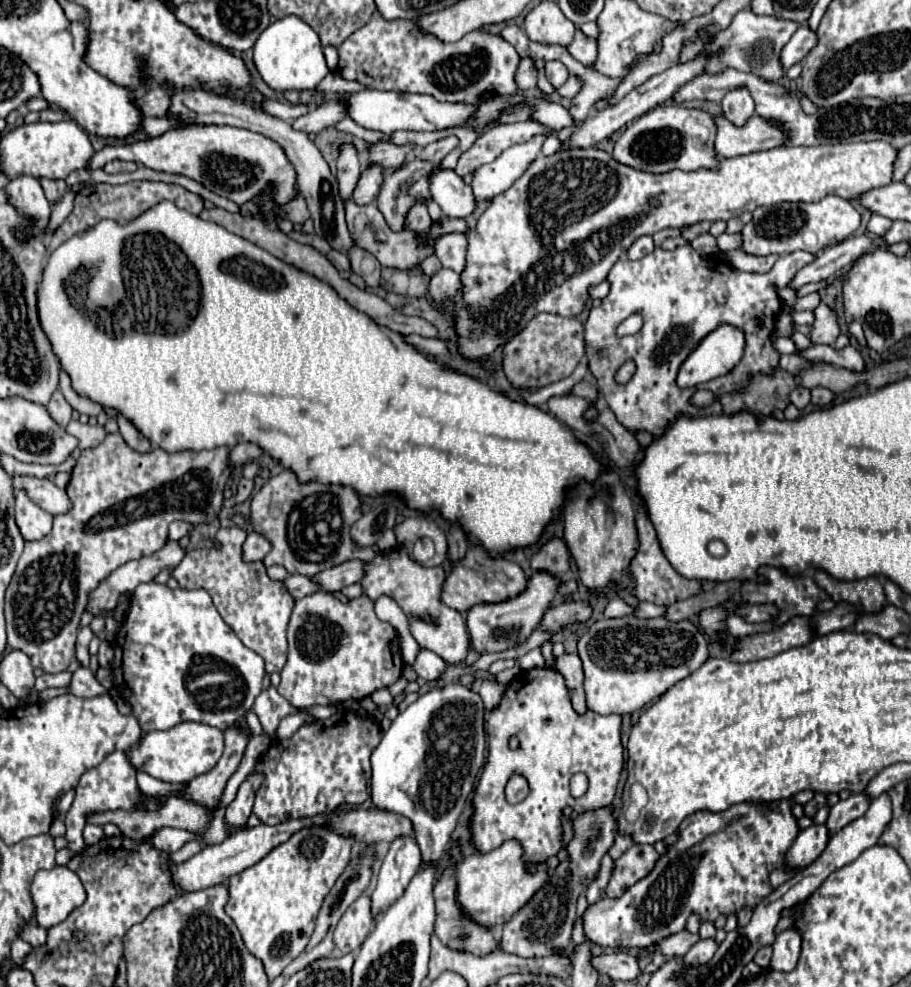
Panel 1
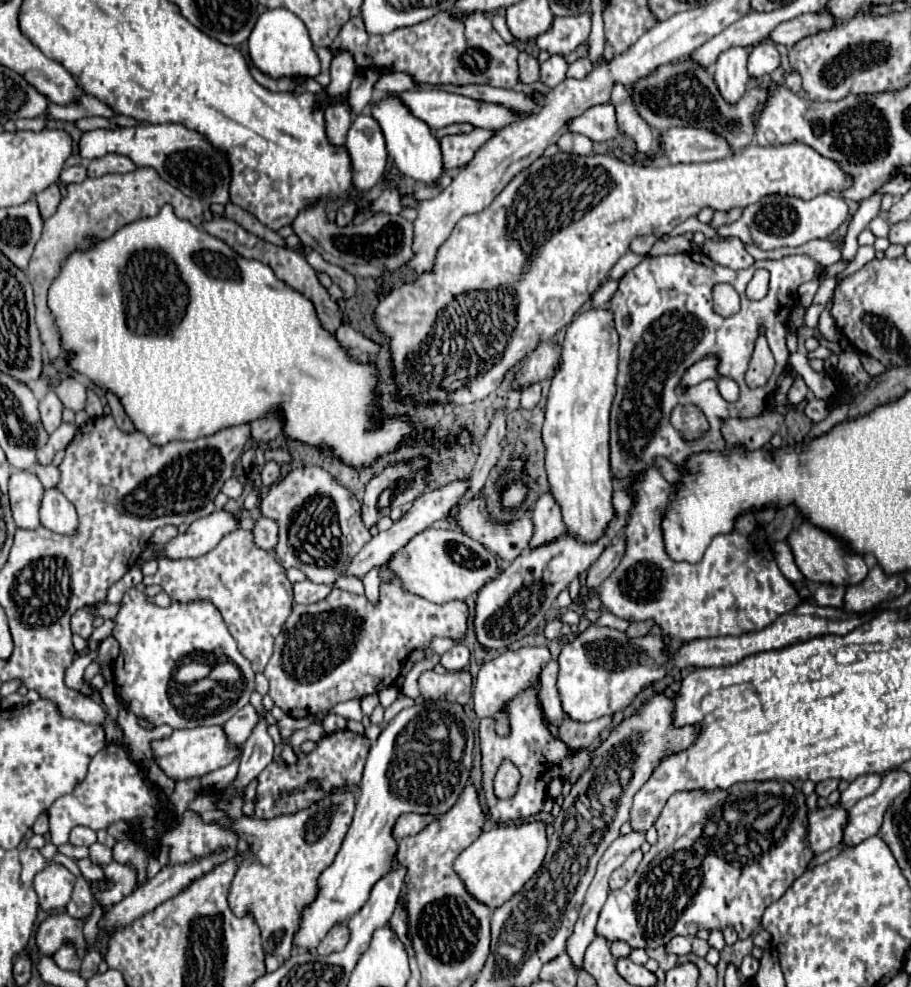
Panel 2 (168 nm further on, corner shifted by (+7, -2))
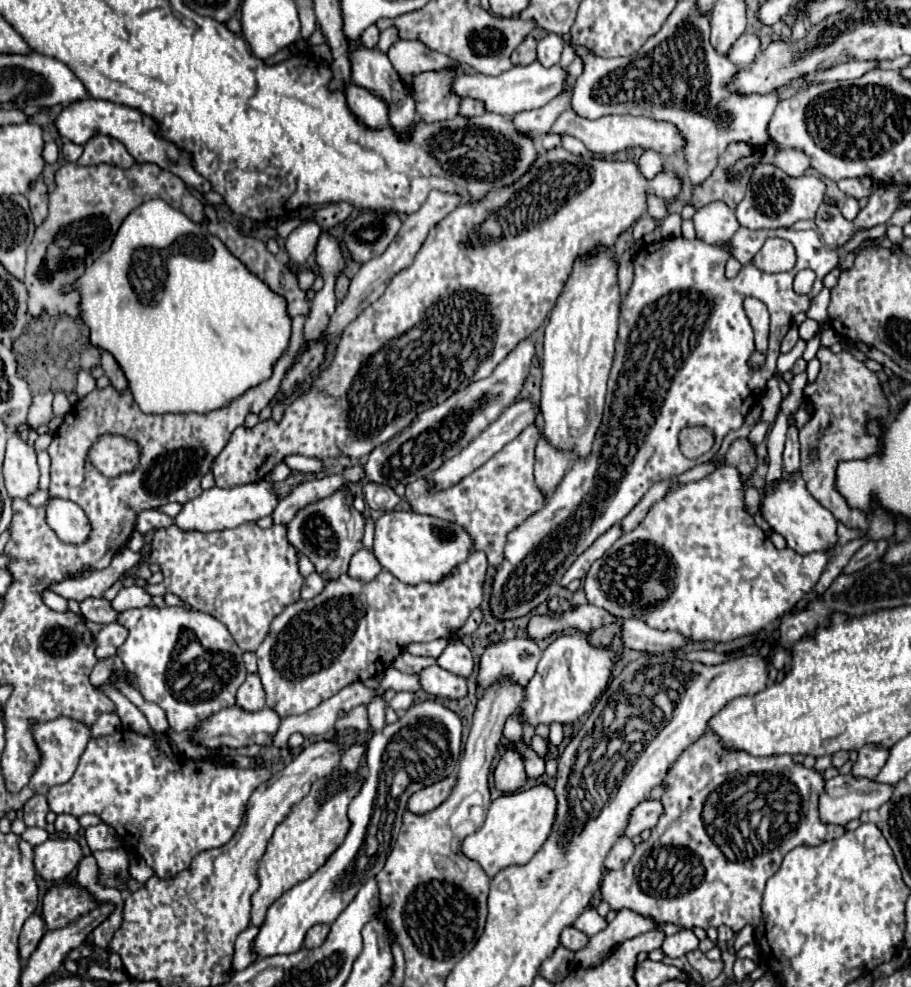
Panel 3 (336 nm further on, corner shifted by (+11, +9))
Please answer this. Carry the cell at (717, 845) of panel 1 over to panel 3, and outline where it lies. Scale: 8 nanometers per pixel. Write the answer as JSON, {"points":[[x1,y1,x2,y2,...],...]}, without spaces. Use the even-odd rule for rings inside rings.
{"points":[[712,732,704,734,698,742,694,742,692,746,688,746,680,756,678,760,670,766,670,770,666,772,666,778,662,782,664,786,664,794,660,798,662,806,664,806,664,814,660,816,658,824,652,828,652,836,642,842,640,846,636,846,636,854,626,862,626,866,622,870,616,870,616,872,608,872,604,878,602,878,602,884,600,884,600,890,602,890,602,900,610,904,610,910,614,912,620,912,620,910,632,910,644,918,650,918,658,924,680,924,684,928,694,928,694,926,700,926,700,928,718,928,722,924,726,924,728,928,732,928,734,932,740,932,746,924,752,924,752,926,758,926,760,922,760,902,762,902,762,892,764,892,764,886,768,882,768,878,772,878,778,870,780,870,780,864,784,860,784,856,798,848,798,846,820,846,828,840,834,840,836,836,842,836,844,834,844,826,828,826,828,824,820,824,820,818,818,818,818,796,824,788,824,780,818,772,814,770,808,770,804,768,802,764,794,764,790,756,768,756,768,758,754,758,754,756,748,756,746,752,728,752,724,748,720,748,720,742,716,740,716,736]]}

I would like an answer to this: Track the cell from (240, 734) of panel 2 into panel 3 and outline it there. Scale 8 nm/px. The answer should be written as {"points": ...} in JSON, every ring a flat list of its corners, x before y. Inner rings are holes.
{"points":[[248,674,246,682,240,686,236,696,236,706,240,706,246,712,260,712,266,706,264,690,256,674]]}

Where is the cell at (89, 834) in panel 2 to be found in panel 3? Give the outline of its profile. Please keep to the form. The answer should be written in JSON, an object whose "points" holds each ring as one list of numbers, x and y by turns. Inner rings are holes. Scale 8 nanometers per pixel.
{"points":[[70,814,58,816,58,818,56,818,56,822,54,822,54,826,56,826,56,830,58,830,58,832,68,834,68,836,76,836,76,834,82,830,82,826,80,826,78,818,76,818,76,816,70,816]]}

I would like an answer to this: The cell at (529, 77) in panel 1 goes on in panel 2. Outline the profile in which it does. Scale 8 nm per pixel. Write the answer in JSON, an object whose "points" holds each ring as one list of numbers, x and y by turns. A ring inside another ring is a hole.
{"points":[[522,51,520,57,518,57,518,67,520,67,520,81,522,83,530,85,530,83,536,83,540,79,540,73,538,73,540,63,538,63,538,59,534,55]]}

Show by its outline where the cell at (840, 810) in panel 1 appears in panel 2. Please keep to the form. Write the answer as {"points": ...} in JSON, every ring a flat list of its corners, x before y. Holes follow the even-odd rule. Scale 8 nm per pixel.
{"points":[[860,775,860,779,854,779,846,791,840,795,840,803,850,809,854,807,862,797,872,795,882,783,882,775]]}

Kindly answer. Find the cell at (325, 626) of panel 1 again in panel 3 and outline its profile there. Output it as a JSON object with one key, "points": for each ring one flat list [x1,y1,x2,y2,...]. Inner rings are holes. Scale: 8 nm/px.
{"points":[[472,552,472,556,460,564,458,574,444,580,444,584,418,584,410,586,388,570,382,570,370,584,362,584,342,574,336,580,326,582,324,590,312,600,298,600,290,604,282,614,272,620,266,640,256,650,258,674,266,692,266,704,278,712,278,716,304,714,316,704,332,698,344,686,358,682,360,676,378,676,388,670,394,658,410,642,432,642,444,638,450,630,464,626,474,608,482,602,482,584,486,576,484,552]]}

